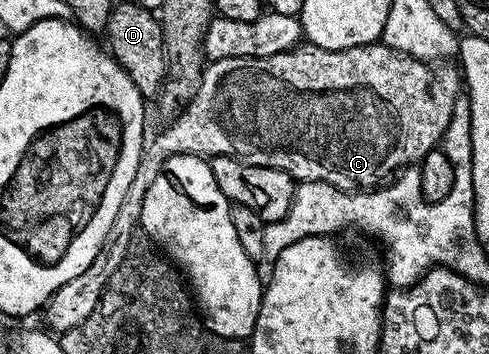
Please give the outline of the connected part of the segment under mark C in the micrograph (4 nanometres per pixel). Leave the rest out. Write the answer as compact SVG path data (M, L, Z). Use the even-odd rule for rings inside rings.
M301 43L266 57L228 57L209 61L208 71L202 73L195 95L184 102L180 112L170 120L174 121L166 127L165 134L154 141L152 138L142 148L135 179L131 179L131 187L127 187L127 195L123 195L123 203L119 203L119 215L115 215L115 223L111 231L107 231L107 239L103 239L99 255L91 259L91 267L87 267L83 275L71 279L71 283L63 283L48 302L49 311L45 315L49 320L48 328L57 335L66 333L79 327L79 323L95 311L105 284L118 270L127 252L128 240L139 229L145 192L147 187L151 187L166 157L175 153L193 153L206 159L236 157L250 165L275 167L292 175L297 183L322 181L346 191L372 191L400 174L404 165L416 166L432 149L440 146L447 123L451 121L455 99L463 93L463 74L456 64L451 64L432 65L382 43L343 51Z

